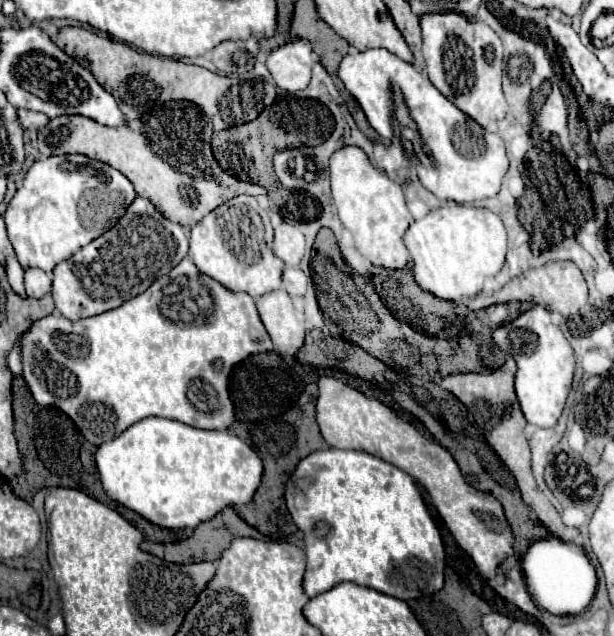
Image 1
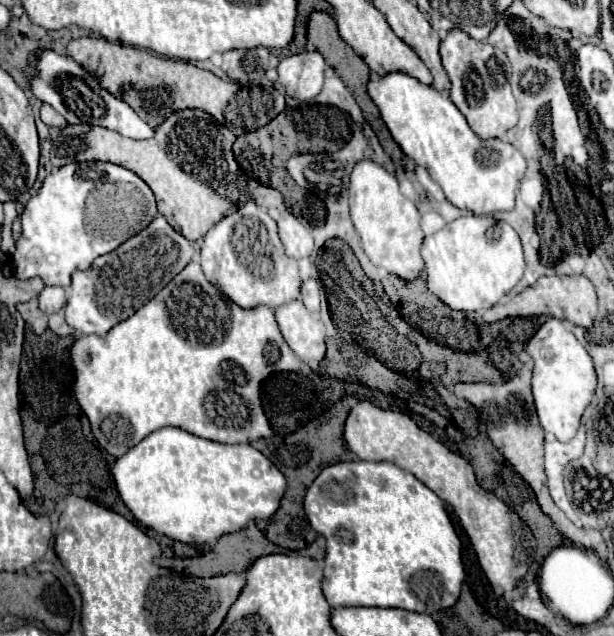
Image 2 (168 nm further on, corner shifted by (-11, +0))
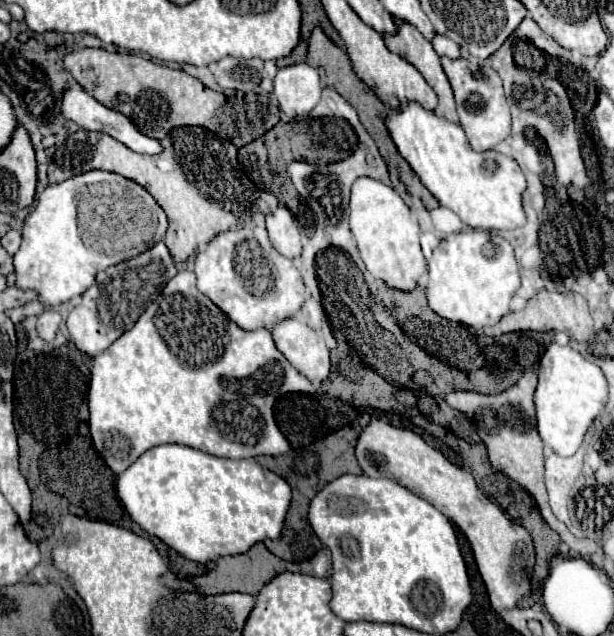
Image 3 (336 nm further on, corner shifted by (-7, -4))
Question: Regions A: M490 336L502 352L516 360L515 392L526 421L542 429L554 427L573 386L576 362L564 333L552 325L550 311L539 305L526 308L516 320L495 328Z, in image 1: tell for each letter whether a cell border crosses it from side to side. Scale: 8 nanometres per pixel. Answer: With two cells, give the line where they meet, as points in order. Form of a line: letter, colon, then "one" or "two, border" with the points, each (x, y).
A: one

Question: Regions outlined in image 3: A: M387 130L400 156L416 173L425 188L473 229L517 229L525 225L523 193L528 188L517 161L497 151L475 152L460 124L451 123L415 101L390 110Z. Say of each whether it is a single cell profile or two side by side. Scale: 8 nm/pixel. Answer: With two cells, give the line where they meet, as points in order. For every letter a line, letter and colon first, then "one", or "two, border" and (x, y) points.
A: one

